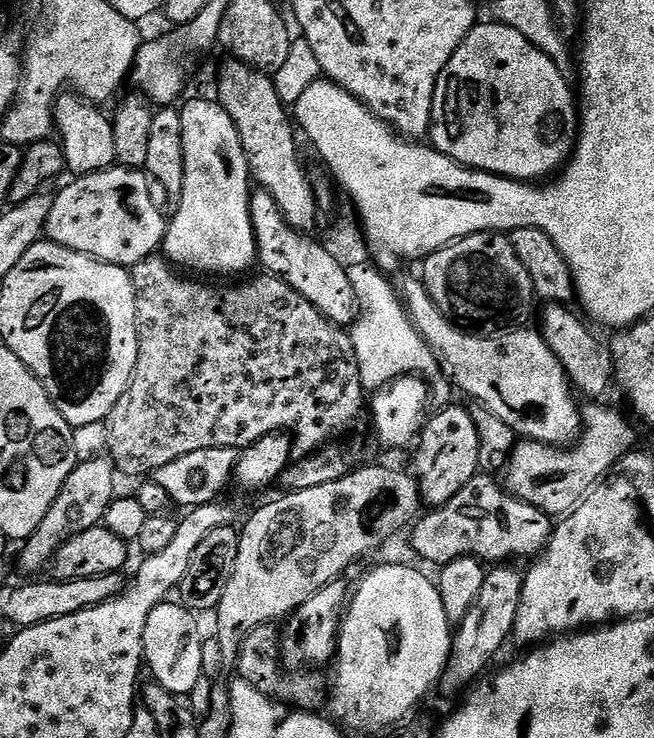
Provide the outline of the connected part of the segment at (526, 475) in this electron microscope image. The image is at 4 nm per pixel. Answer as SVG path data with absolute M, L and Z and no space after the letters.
M588 402L582 408L582 431L575 447L521 439L502 473L502 484L510 495L522 502L550 517L563 518L573 512L585 496L615 469L620 459L636 447L636 432L622 413L607 408L604 402Z

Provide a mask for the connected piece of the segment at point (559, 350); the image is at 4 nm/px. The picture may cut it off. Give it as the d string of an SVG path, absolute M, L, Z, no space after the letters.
M563 304L543 305L544 309L539 309L540 325L538 331L544 337L546 346L558 358L558 362L564 367L564 375L577 389L580 388L588 395L588 398L604 398L608 392L608 387L613 387L614 373L611 363L606 359L606 352L600 349L600 344L596 341L596 336L571 312L571 307Z

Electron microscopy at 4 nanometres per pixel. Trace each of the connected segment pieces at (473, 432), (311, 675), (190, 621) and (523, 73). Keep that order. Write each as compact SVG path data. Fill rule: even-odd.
M456 402L449 403L439 410L433 411L424 421L424 429L415 441L416 469L414 475L420 488L420 499L429 509L441 508L470 478L480 472L480 443L478 442L478 426L474 426L474 418L467 407L459 408Z
M264 624L258 630L254 630L244 639L244 645L240 648L240 656L237 658L234 668L238 670L239 679L254 686L262 694L270 698L276 698L281 692L279 703L293 704L293 709L301 712L321 711L320 707L326 704L326 676L320 672L304 672L308 670L292 670L289 676L284 676L280 669L281 661L278 659L278 632L275 632L272 624Z
M165 602L150 610L144 635L144 664L152 671L151 679L170 690L175 696L184 698L199 686L204 676L202 670L202 646L206 639L200 633L197 613L191 612L179 602Z
M495 22L477 23L450 62L446 62L436 83L431 147L457 164L475 168L478 172L505 176L508 180L543 181L563 169L576 147L578 100L573 85L572 88L568 85L568 79L565 72L558 70L554 60L522 38L518 30Z

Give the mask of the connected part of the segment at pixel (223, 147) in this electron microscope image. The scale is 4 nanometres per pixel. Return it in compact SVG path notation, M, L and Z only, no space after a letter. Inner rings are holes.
M215 99L183 101L184 108L179 109L182 118L182 154L184 155L184 181L180 204L176 213L170 216L168 231L164 233L162 252L177 269L187 270L192 274L209 272L212 276L236 276L244 272L253 263L257 263L256 239L254 226L250 218L250 202L254 191L250 179L250 169L246 150L242 150L242 138L226 114L226 110Z

